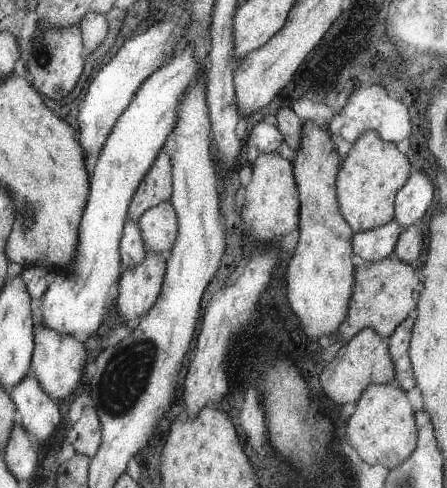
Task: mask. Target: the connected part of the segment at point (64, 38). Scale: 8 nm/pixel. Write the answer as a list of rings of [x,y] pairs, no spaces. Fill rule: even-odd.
[[[79,26],[61,29],[36,27],[34,43],[26,64],[29,70],[28,77],[32,86],[44,96],[48,96],[50,102],[60,102],[60,98],[68,96],[70,90],[76,86],[78,78],[82,76],[82,37],[82,29]]]

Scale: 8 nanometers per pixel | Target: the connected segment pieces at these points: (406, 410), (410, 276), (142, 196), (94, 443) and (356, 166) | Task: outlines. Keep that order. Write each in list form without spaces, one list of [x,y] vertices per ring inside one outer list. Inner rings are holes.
[[[374,383],[360,395],[356,410],[346,426],[348,442],[364,462],[370,465],[382,465],[392,470],[402,464],[416,448],[416,422],[414,410],[406,394],[400,387]]]
[[[392,256],[378,262],[360,261],[355,277],[356,290],[351,296],[350,310],[333,338],[337,341],[350,342],[365,328],[375,329],[381,337],[390,338],[399,324],[403,323],[411,315],[410,312],[416,308],[414,288],[421,281],[414,272],[414,266],[408,266]]]
[[[160,152],[154,166],[148,171],[142,186],[135,192],[134,199],[130,204],[130,218],[134,222],[140,220],[140,216],[151,208],[168,202],[174,194],[173,164],[164,152]]]
[[[94,406],[83,408],[80,419],[66,432],[65,441],[70,442],[78,454],[96,456],[102,444],[102,428]]]
[[[365,132],[353,142],[336,178],[338,206],[348,226],[359,233],[390,223],[395,218],[395,196],[407,183],[408,174],[408,158],[396,148],[396,143],[384,141],[379,132]]]

